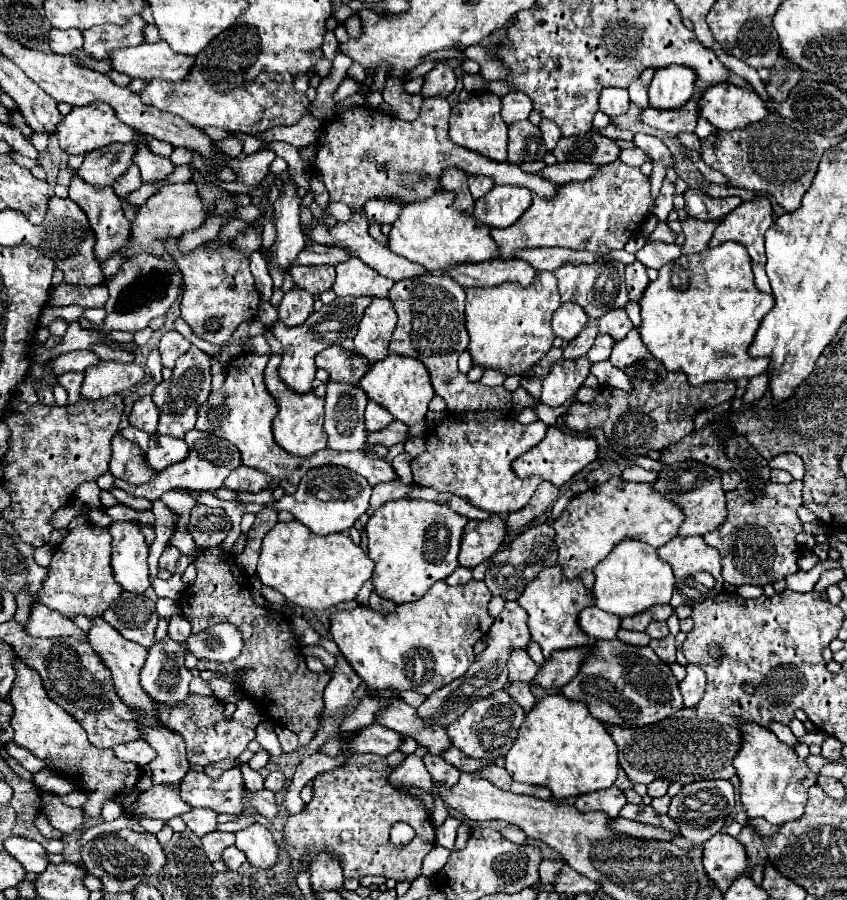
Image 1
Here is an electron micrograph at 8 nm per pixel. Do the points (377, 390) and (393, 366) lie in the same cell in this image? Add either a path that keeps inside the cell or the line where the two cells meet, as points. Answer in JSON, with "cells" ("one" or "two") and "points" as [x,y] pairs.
{"cells":"one","points":[[384,377]]}

